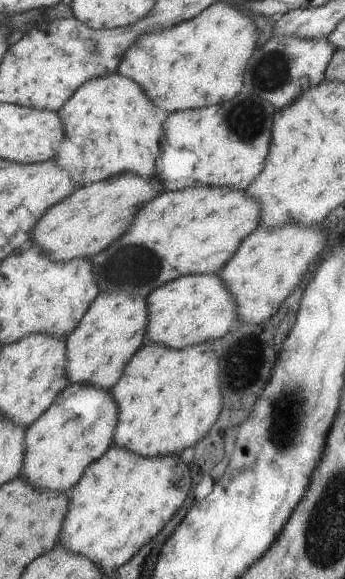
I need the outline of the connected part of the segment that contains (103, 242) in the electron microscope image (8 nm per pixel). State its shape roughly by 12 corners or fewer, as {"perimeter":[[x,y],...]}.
{"perimeter":[[130,172],[46,210],[28,244],[51,261],[90,258],[156,192]]}

